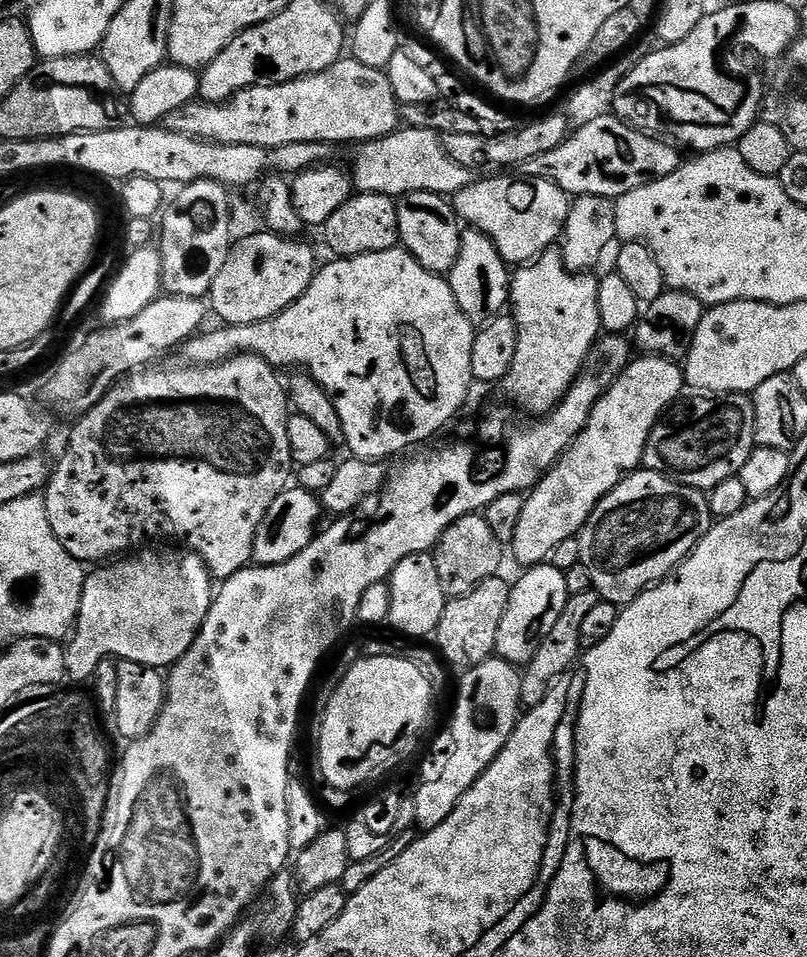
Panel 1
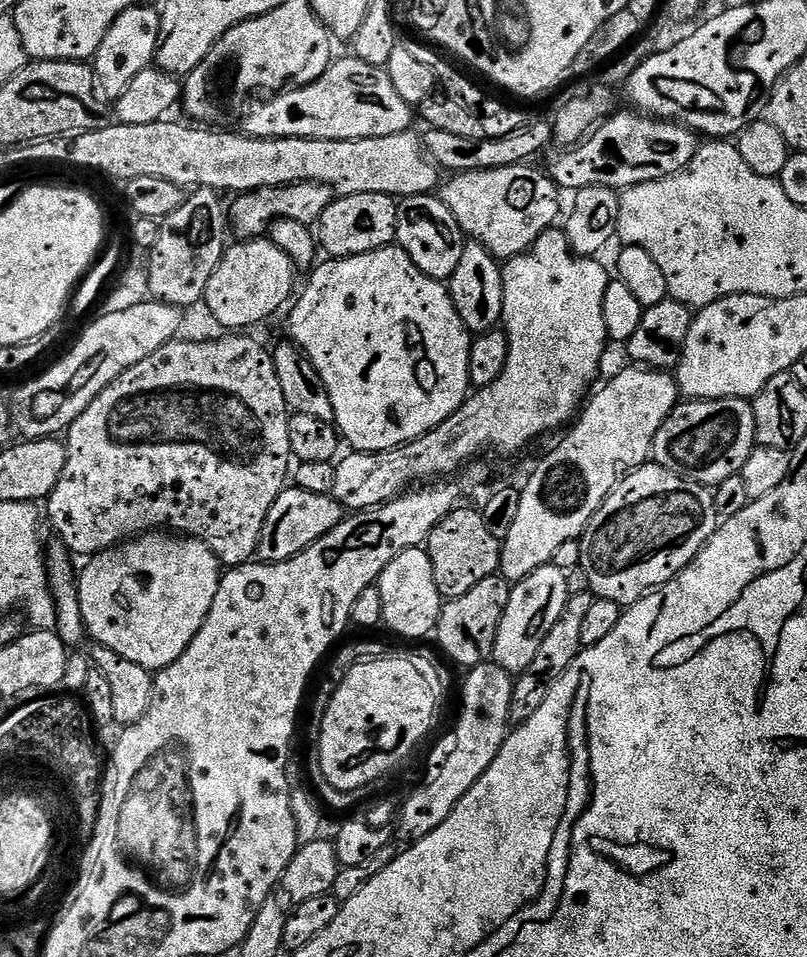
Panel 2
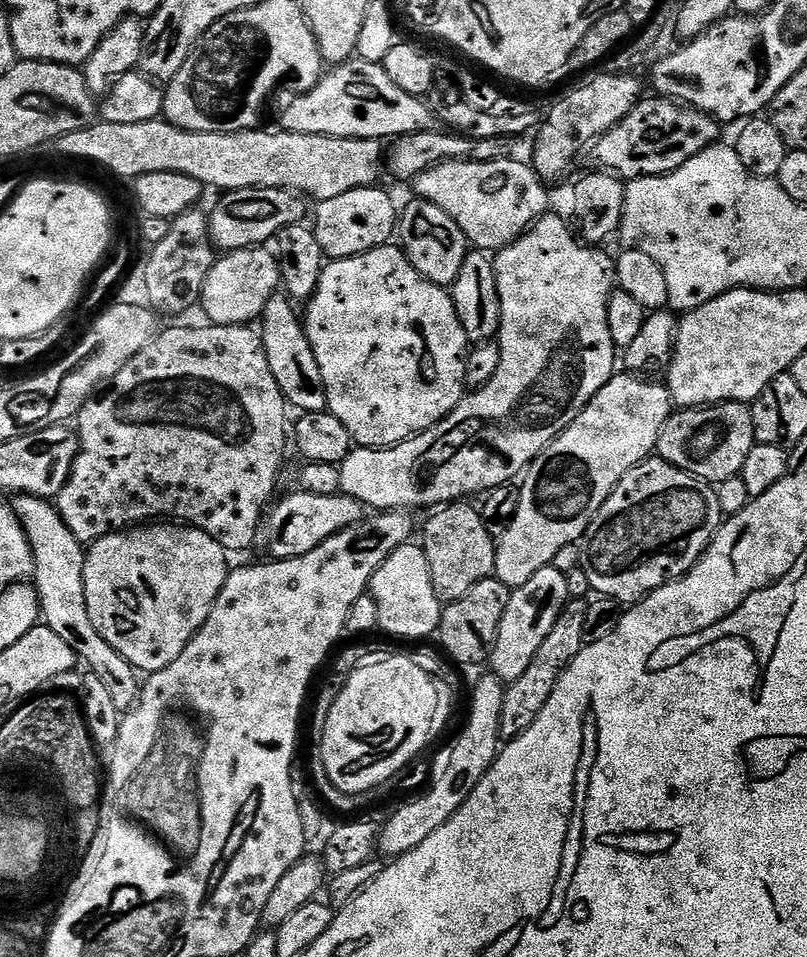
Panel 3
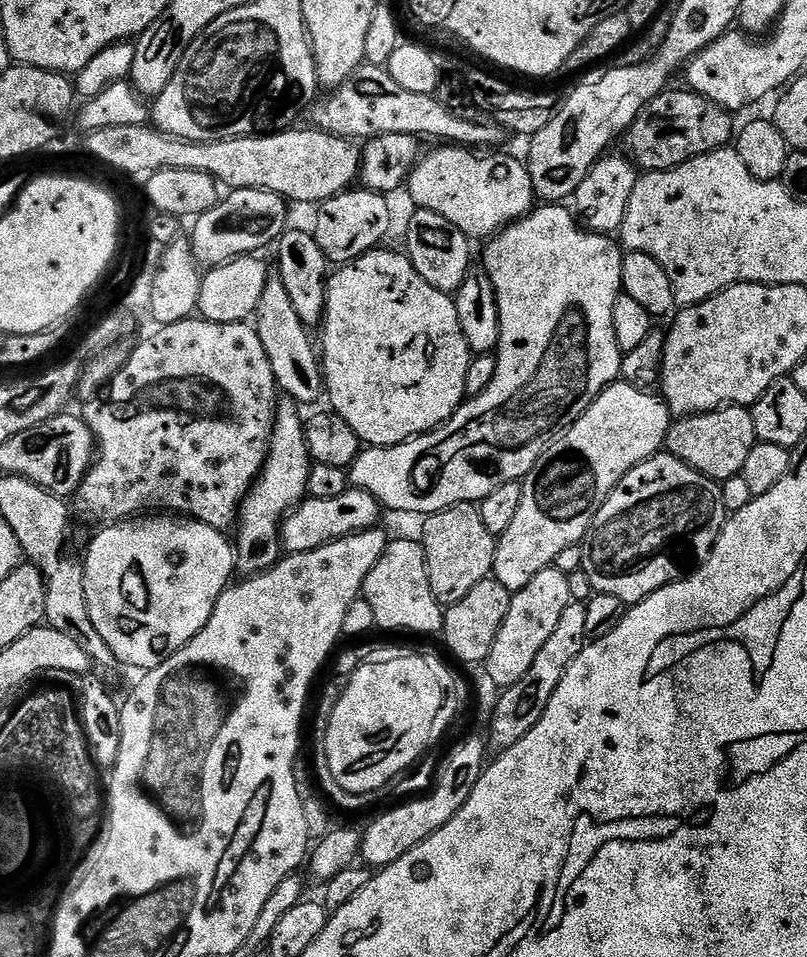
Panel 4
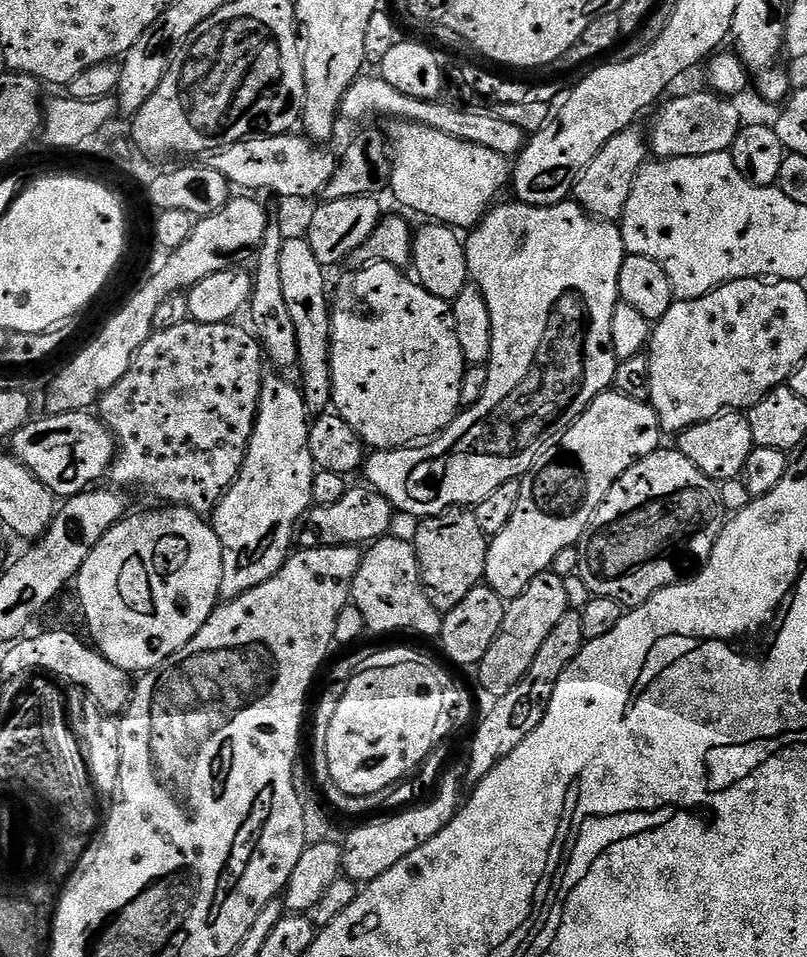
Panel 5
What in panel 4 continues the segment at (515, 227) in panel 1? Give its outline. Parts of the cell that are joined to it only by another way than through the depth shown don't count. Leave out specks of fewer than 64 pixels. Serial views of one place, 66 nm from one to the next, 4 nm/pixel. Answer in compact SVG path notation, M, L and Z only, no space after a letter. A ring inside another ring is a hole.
M436 146L432 153L421 155L406 181L406 193L416 203L417 209L425 208L434 214L442 214L450 226L462 230L469 241L487 241L501 228L508 227L515 220L527 216L534 208L532 179L529 178L528 165L523 159L515 160L504 154L477 154L475 151L459 146Z

